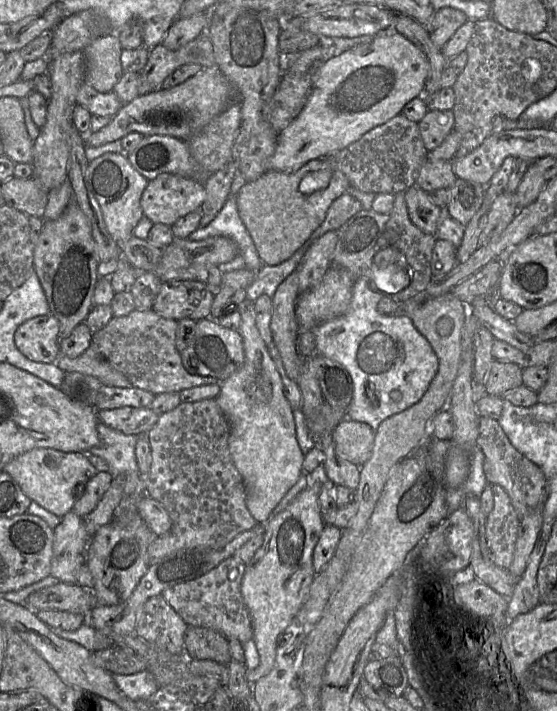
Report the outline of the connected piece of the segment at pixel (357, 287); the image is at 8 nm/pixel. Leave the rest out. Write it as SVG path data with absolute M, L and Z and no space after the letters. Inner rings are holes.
M365 277L355 279L348 310L313 330L316 338L315 354L339 362L351 376L353 395L346 418L367 423L374 430L385 419L419 402L439 367L436 353L410 317L378 312L377 305L382 297L370 287ZM392 390L402 393L399 402L391 400Z

